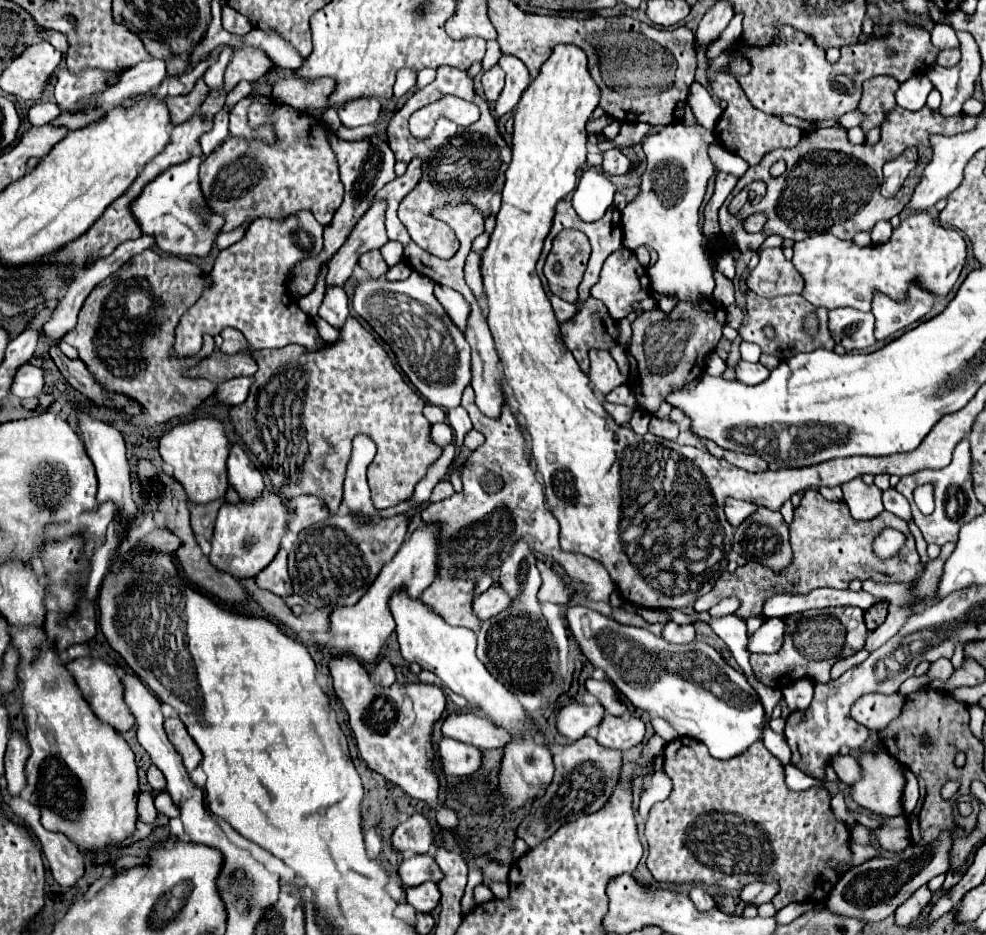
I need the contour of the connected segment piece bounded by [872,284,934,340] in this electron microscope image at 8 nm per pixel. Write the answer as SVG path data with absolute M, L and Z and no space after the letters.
M918 284L910 286L906 302L894 302L888 300L884 294L876 294L872 300L872 314L876 318L874 324L876 340L884 340L894 332L922 320L932 310L932 304L934 296L922 290Z

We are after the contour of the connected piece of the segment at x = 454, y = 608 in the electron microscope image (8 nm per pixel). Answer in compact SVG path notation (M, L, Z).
M436 578L422 594L422 600L450 626L480 630L482 620L472 612L476 582L460 578Z

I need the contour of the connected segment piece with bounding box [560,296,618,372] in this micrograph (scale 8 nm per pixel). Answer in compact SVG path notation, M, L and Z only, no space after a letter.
M590 296L576 310L574 318L566 320L560 326L566 348L572 352L572 356L576 358L576 362L584 372L588 370L590 348L608 350L618 342L618 324L608 316L608 326L606 326L606 316L608 312L604 312L604 304L600 304L600 300Z

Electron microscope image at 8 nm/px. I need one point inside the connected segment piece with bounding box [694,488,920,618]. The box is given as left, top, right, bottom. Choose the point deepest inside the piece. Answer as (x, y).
(829, 548)

